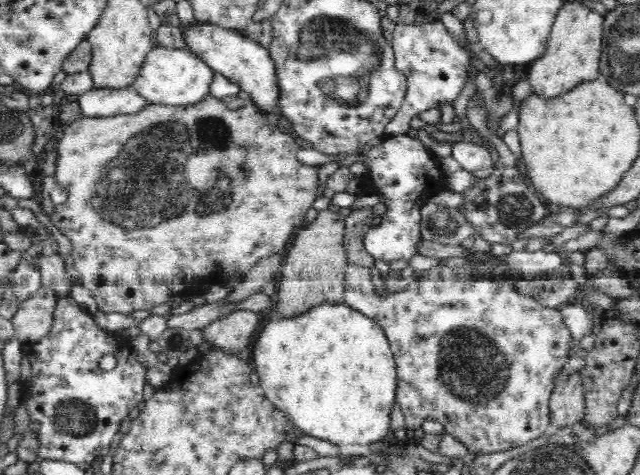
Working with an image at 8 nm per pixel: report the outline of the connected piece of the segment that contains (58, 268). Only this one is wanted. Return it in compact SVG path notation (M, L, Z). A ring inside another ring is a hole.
M58 254L52 256L40 255L38 258L39 267L41 267L42 286L54 290L57 296L64 298L73 286L73 277L67 273L65 258Z

